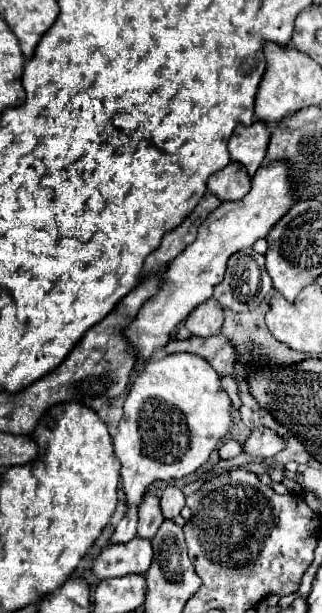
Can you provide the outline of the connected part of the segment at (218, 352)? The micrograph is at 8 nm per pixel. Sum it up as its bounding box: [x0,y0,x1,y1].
[164,334,238,376]

